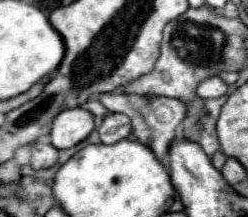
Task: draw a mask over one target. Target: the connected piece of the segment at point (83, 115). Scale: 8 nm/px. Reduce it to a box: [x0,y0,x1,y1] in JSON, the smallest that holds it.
[51,108,95,150]

